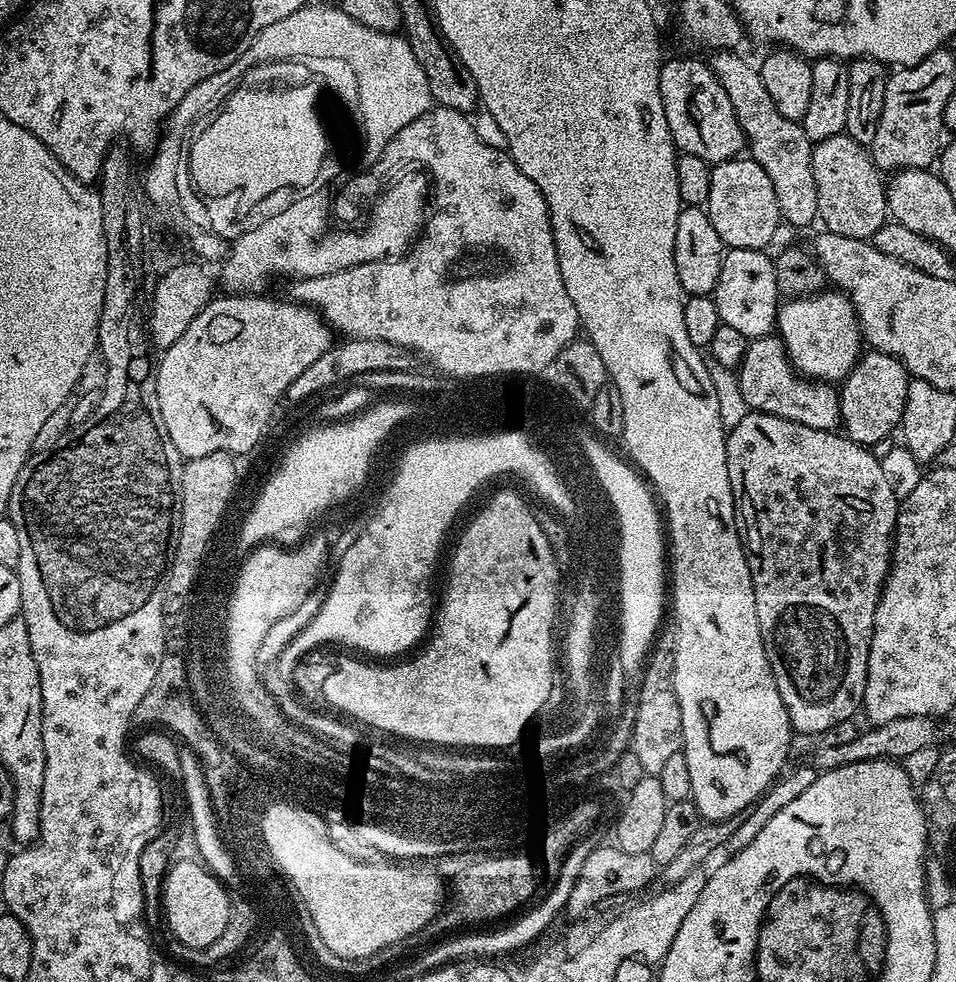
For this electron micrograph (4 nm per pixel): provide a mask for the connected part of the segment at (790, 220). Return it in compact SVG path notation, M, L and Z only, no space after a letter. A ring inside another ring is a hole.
M716 50L711 53L710 67L712 73L722 82L722 90L726 90L726 98L730 98L730 106L734 106L734 114L744 131L747 151L751 159L766 170L766 175L774 185L774 198L778 198L778 210L785 225L793 224L796 228L804 228L807 224L816 224L820 211L818 210L818 186L814 186L814 166L812 165L813 141L806 138L803 123L785 118L774 106L766 86L762 82L759 71L752 68L740 57L736 50Z

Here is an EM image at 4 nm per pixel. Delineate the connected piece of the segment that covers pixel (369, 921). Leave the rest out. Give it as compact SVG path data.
M288 802L268 813L265 829L268 843L280 864L291 872L304 900L316 904L316 924L337 961L367 961L378 950L415 936L440 915L446 903L446 884L435 871L415 872L342 854L328 841L323 815L310 811Z

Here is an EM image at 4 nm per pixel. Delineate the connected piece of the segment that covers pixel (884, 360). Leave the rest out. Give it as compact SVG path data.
M875 350L865 351L838 388L843 435L855 444L876 446L892 431L895 433L906 406L909 379L908 371L898 358Z

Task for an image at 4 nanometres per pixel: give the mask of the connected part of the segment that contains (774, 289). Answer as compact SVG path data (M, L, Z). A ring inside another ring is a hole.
M728 248L724 253L722 274L718 274L714 299L720 323L734 326L738 334L753 338L769 335L776 327L776 314L782 297L776 281L776 265L767 251L755 248Z

